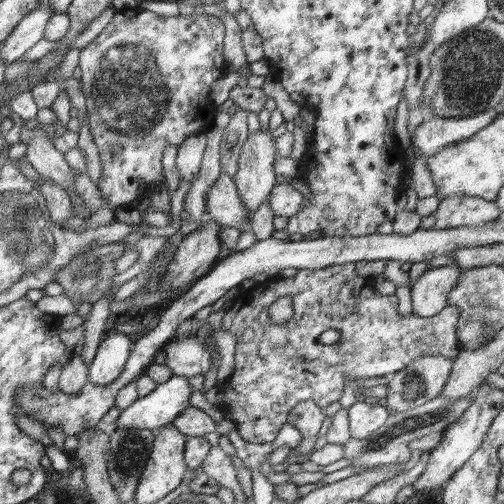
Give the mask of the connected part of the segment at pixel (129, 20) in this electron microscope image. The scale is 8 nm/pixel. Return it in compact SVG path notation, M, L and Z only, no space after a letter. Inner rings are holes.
M131 8L118 10L114 13L110 24L103 29L100 35L82 48L79 56L79 66L82 70L82 90L86 96L89 129L101 157L101 180L96 185L100 189L102 196L110 204L128 206L128 202L142 200L148 192L154 192L158 186L158 182L165 178L162 165L165 148L167 146L180 147L184 143L184 140L187 140L190 136L200 136L200 133L206 133L216 116L220 114L216 106L216 100L212 99L212 92L216 92L216 84L220 84L220 80L224 80L224 76L228 76L228 68L226 68L226 62L224 62L224 57L222 56L224 38L226 38L226 35L224 35L224 21L210 14L198 15L193 13L188 16L179 14L164 17L156 15L154 12Z

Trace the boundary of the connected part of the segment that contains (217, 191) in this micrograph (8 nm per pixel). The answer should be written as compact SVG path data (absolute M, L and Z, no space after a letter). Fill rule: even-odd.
M221 172L219 180L208 190L207 204L206 204L206 218L216 220L224 227L232 227L236 229L243 229L249 223L249 210L245 208L245 202L239 193L238 187L233 178Z

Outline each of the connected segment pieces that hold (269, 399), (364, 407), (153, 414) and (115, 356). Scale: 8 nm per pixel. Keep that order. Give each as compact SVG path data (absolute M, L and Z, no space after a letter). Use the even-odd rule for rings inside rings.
M348 263L318 270L300 269L293 278L279 277L278 280L268 280L240 291L221 321L221 328L227 334L236 336L236 346L234 371L220 386L224 401L219 404L224 414L230 413L240 437L260 446L272 443L279 436L296 404L312 400L324 409L339 400L346 380L360 382L376 376L391 377L422 355L440 354L456 358L460 351L454 336L454 326L460 318L458 307L446 305L438 314L430 317L414 314L400 316L397 297L382 296L374 285L374 278L358 276L355 263ZM280 297L292 297L294 314L287 322L274 324L268 309ZM329 328L338 329L343 340L330 345L322 344L319 336Z
M356 401L348 408L349 428L354 439L367 439L385 426L384 407Z
M173 375L148 396L139 397L125 408L111 429L149 429L156 432L173 423L180 413L190 406L192 386L186 376Z
M114 329L110 335L107 333L100 341L96 356L92 358L88 382L95 385L108 385L120 378L130 350L132 350L132 340L129 334L122 334Z

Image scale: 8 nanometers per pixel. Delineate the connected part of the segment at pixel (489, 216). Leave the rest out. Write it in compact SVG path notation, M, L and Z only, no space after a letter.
M454 194L440 199L438 209L433 215L435 230L483 226L488 221L498 219L502 213L494 201Z

